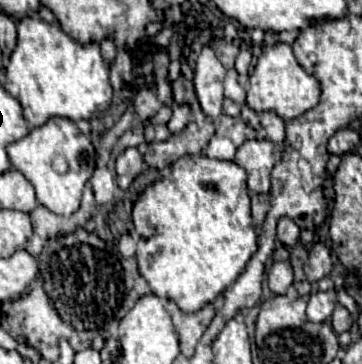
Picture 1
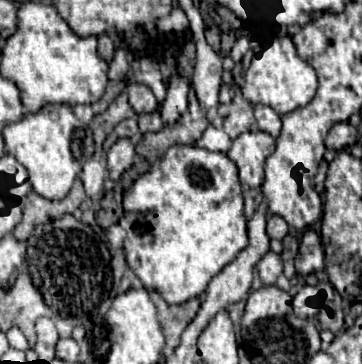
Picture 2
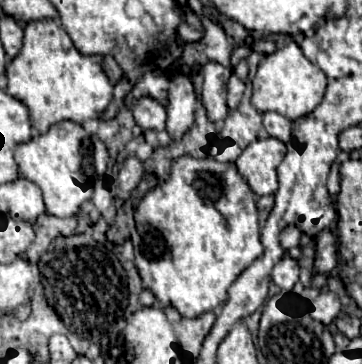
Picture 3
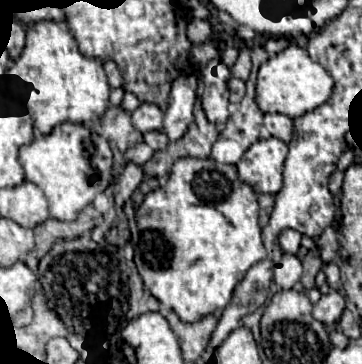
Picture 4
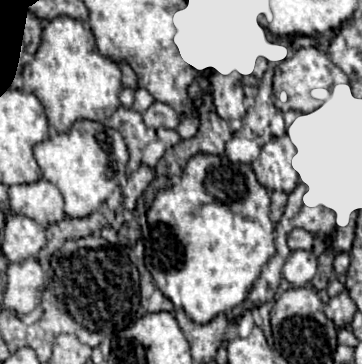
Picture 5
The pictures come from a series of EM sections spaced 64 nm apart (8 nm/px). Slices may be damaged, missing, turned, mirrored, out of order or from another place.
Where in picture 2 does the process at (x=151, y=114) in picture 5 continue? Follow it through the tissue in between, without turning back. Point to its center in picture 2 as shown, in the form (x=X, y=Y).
(x=142, y=98)

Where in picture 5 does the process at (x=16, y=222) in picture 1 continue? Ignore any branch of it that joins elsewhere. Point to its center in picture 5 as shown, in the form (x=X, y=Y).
(x=24, y=239)

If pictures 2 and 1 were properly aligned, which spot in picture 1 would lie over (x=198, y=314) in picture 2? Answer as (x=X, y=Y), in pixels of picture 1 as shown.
(x=213, y=324)

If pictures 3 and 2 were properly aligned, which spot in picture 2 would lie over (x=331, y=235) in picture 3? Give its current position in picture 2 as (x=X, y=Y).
(x=319, y=230)

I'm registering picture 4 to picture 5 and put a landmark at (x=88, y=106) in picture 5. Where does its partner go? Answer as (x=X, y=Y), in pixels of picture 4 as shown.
(x=75, y=111)

